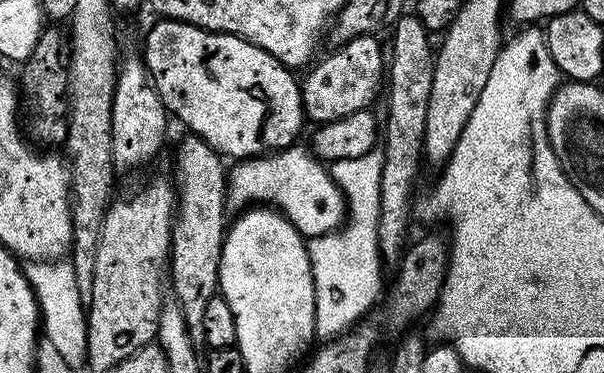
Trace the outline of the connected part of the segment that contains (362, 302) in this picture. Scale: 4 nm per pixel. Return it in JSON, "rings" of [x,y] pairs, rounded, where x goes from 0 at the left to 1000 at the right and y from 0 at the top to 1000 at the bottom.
{"rings":[[[616,405],[599,424],[558,429],[548,442],[550,483],[570,523],[573,587],[555,622],[508,646],[517,740],[523,748],[523,901],[541,917],[566,887],[570,826],[609,826],[616,772],[629,761],[632,689],[626,654],[629,584],[629,469],[634,416]]]}

